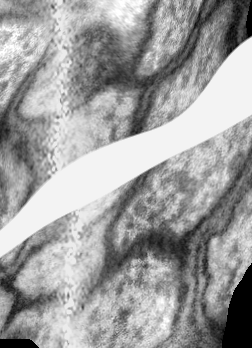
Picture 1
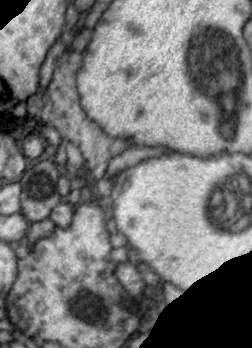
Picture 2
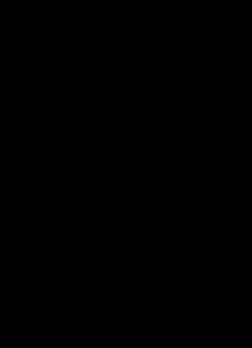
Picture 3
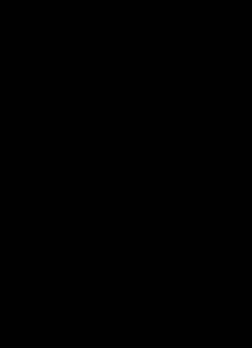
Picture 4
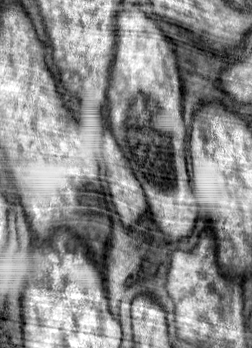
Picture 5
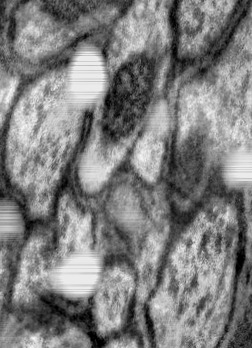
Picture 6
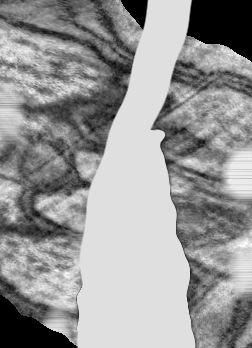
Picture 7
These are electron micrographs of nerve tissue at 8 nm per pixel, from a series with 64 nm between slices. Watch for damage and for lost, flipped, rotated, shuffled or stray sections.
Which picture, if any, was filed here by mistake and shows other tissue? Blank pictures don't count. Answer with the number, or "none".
2

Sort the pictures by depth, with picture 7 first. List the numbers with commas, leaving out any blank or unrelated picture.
7, 6, 5, 1

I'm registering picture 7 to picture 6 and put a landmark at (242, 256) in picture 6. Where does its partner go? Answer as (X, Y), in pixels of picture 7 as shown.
(41, 31)

